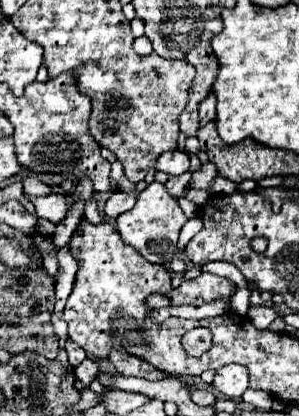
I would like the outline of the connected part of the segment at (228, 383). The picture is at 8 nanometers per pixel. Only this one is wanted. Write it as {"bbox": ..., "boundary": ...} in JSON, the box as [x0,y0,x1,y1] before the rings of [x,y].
{"bbox":[211,364,249,400],"boundary":[[[229,364],[215,372],[215,380],[211,382],[211,386],[227,398],[237,400],[249,388],[249,374],[243,370],[243,366]]]}

